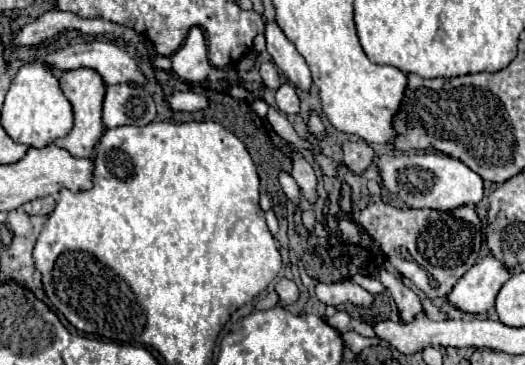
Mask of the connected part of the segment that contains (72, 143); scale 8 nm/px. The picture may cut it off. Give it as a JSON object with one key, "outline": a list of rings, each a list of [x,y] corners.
{"outline":[[[82,67],[82,69],[72,69],[72,71],[62,73],[60,87],[74,107],[74,127],[66,137],[56,139],[54,143],[68,149],[74,157],[92,157],[96,143],[100,141],[102,133],[106,131],[104,123],[102,123],[102,101],[104,101],[106,85],[104,85],[100,73],[96,73],[94,69]]]}

